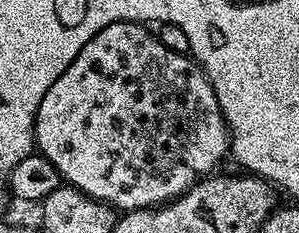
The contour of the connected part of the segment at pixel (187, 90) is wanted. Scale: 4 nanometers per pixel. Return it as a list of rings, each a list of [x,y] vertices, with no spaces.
[[[112,23],[95,37],[91,37],[87,45],[83,45],[79,57],[75,57],[75,61],[67,65],[67,69],[55,81],[55,85],[47,89],[43,101],[39,101],[39,113],[33,134],[36,150],[45,155],[47,161],[51,161],[51,165],[55,165],[55,169],[68,186],[79,189],[92,199],[103,201],[121,213],[144,207],[160,207],[162,203],[178,199],[189,187],[194,187],[198,179],[214,174],[220,168],[217,166],[229,155],[229,128],[226,127],[225,118],[219,109],[213,83],[205,76],[200,63],[194,61],[188,54],[180,55],[169,51],[167,45],[160,43],[148,26],[139,23]]]

